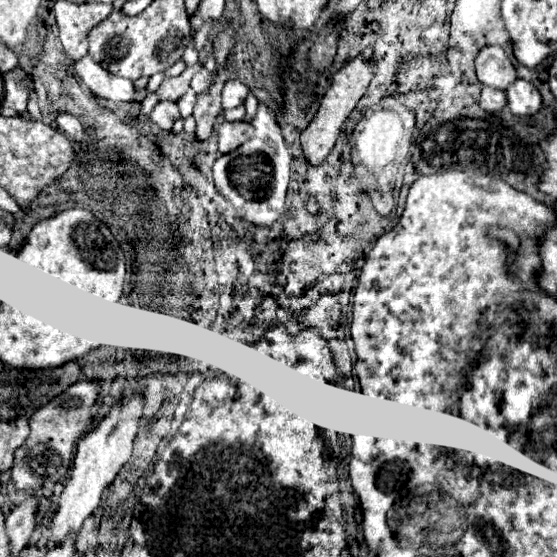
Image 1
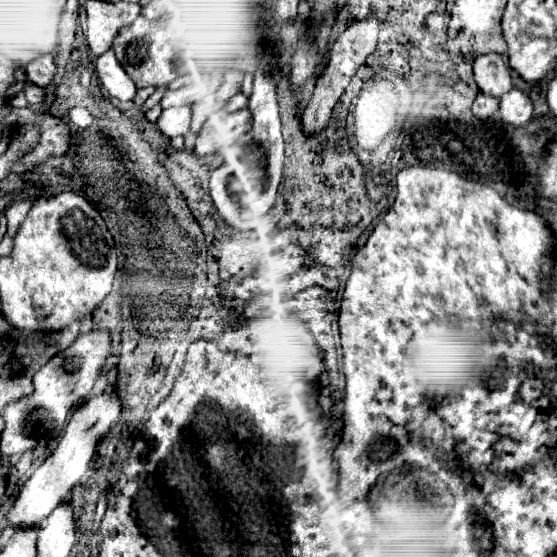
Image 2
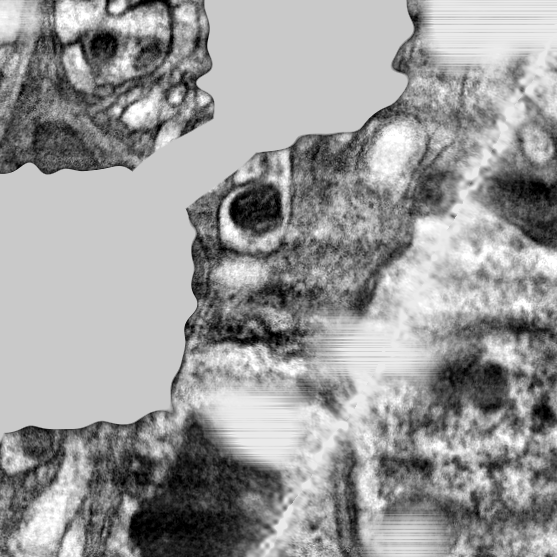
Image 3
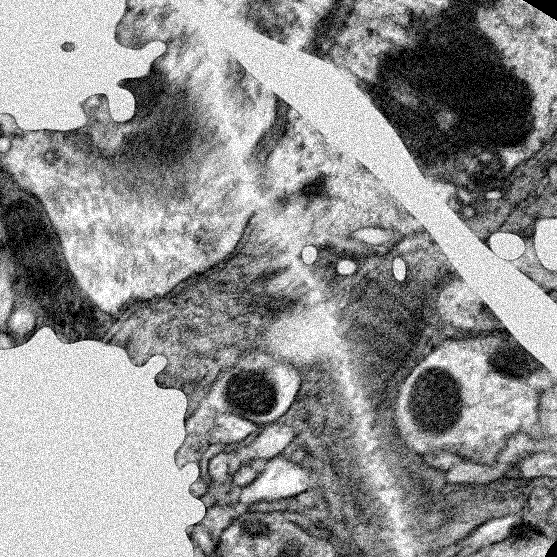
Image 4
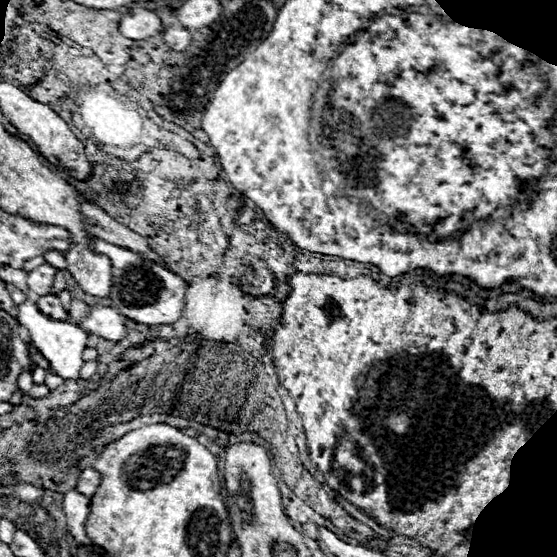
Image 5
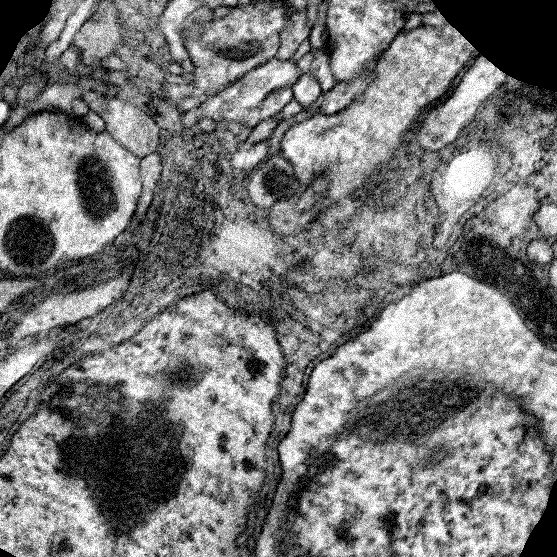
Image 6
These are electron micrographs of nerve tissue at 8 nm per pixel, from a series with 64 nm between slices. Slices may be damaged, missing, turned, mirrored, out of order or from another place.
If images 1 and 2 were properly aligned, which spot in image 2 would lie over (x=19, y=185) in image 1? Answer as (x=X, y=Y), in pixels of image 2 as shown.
(x=22, y=168)

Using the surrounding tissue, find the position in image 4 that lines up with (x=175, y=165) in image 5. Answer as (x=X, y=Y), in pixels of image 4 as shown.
(x=141, y=341)

